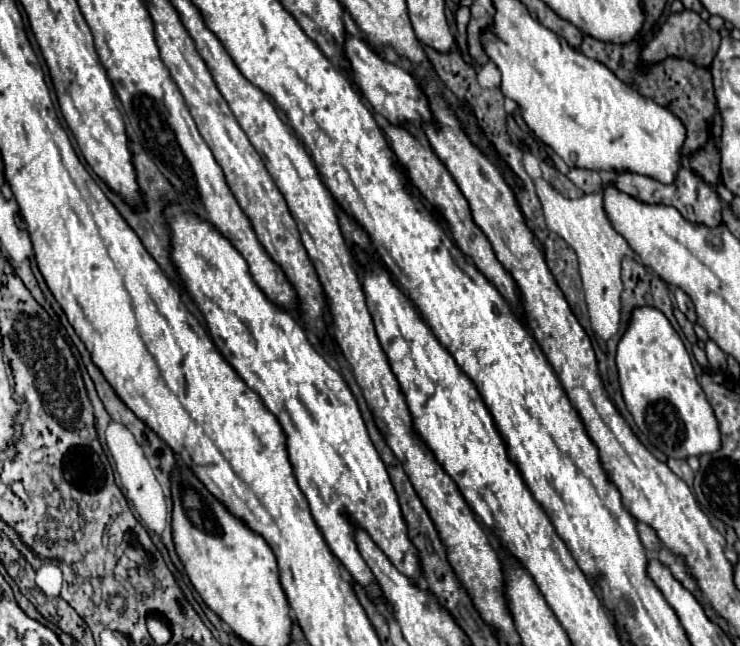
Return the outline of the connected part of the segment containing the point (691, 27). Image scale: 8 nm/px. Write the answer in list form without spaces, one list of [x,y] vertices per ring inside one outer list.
[[[683,10],[679,14],[669,14],[669,18],[665,20],[665,24],[659,28],[659,32],[651,38],[651,42],[643,48],[643,60],[645,64],[653,64],[653,62],[659,62],[667,56],[677,56],[677,58],[683,58],[683,60],[691,60],[699,66],[705,66],[709,68],[717,48],[719,48],[719,32],[715,32],[713,28],[709,28],[709,24],[705,20],[701,20],[701,16],[697,12],[689,12],[689,10]]]

